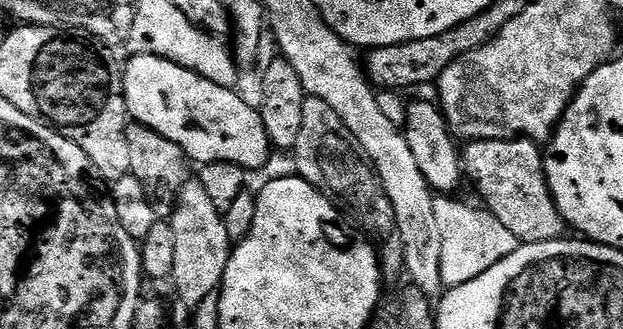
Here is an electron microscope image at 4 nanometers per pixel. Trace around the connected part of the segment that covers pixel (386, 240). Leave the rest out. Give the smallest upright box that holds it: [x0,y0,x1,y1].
[291,96,406,286]

